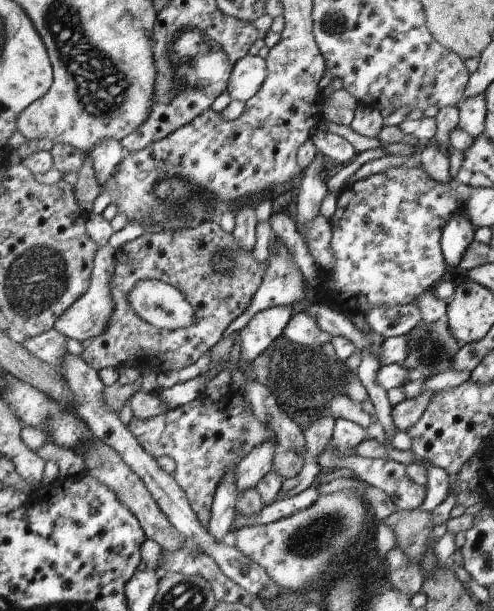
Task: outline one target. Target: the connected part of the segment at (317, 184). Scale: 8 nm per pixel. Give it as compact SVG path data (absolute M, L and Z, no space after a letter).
M317 150L313 162L306 167L305 176L300 180L296 224L309 224L320 213L321 202L328 191L326 183L321 179L321 170L329 163L327 156Z

